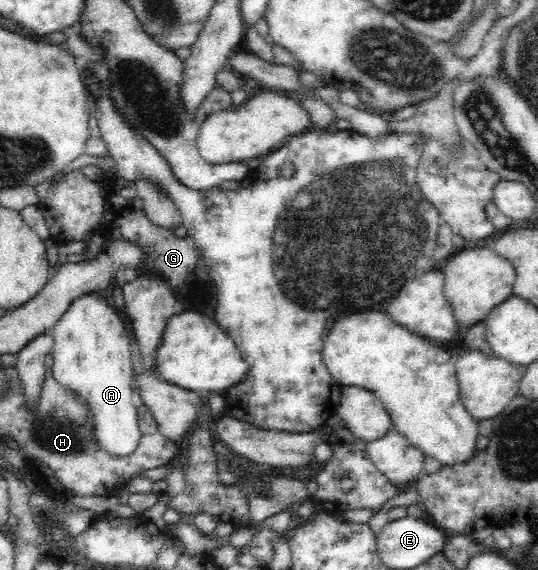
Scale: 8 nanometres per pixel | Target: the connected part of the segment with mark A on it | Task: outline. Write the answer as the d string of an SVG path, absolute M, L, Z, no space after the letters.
M109 292L104 295L80 295L47 333L53 336L54 378L88 405L100 447L108 455L123 457L140 444L138 402L133 389L128 332L122 318L107 302Z

